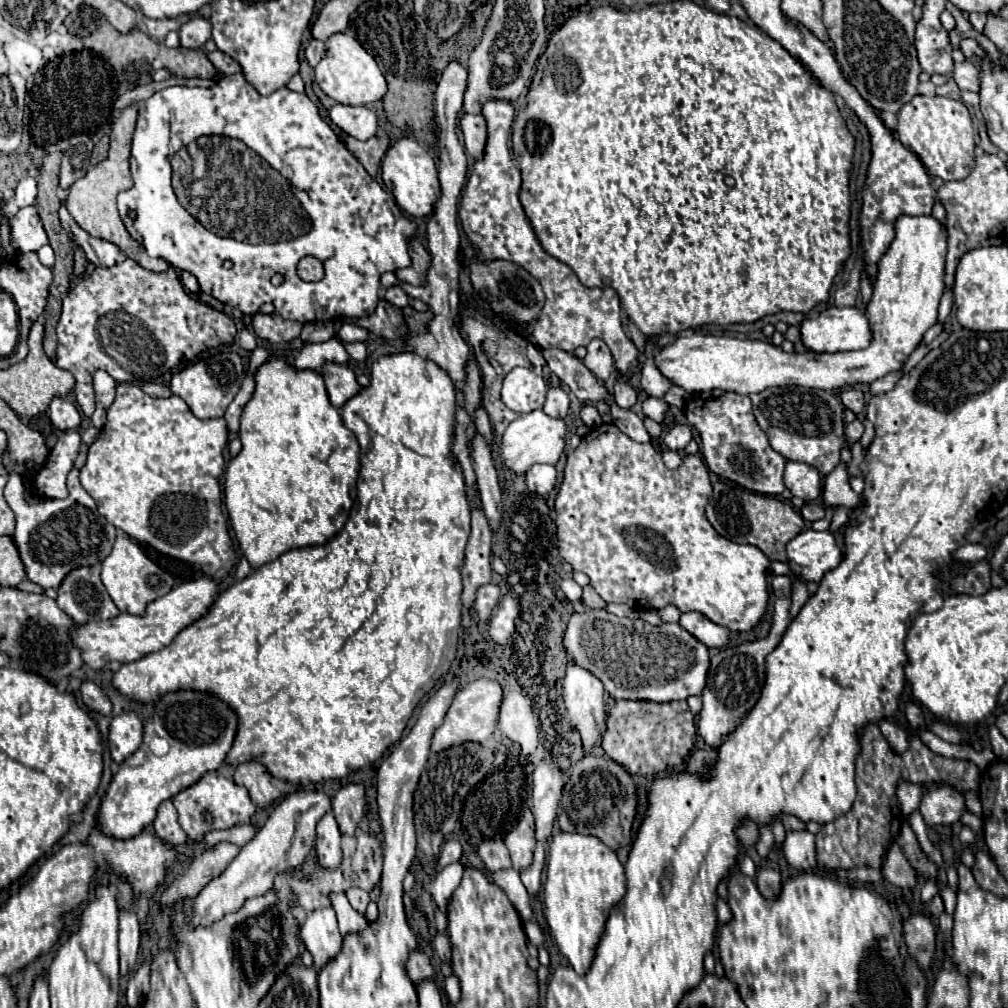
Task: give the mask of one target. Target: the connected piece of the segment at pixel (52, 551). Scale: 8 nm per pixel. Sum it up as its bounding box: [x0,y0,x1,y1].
[4,468,116,588]

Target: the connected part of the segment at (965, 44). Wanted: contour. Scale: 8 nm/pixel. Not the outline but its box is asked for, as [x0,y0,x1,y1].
[960,40,982,60]

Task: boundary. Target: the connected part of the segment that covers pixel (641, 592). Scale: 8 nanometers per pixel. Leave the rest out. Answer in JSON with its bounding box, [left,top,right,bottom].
[554,424,770,632]

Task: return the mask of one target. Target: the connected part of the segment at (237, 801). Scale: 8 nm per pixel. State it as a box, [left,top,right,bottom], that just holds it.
[172,772,254,838]

